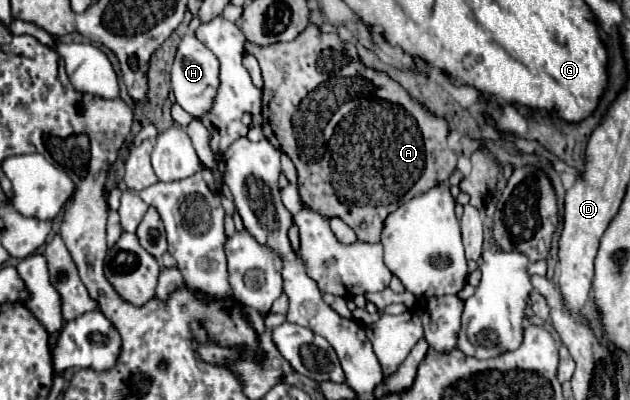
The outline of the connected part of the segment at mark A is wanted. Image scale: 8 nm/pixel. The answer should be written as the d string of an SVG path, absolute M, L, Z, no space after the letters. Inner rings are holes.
M309 24L291 42L277 42L277 44L269 44L269 46L259 46L259 44L249 44L249 40L247 40L245 42L245 52L253 54L259 60L263 82L265 82L265 86L263 86L263 92L265 92L263 94L263 132L265 132L267 140L275 148L279 148L281 152L285 152L293 160L293 164L297 166L297 172L299 172L299 194L301 194L303 204L305 206L311 206L313 210L321 212L327 218L339 216L341 220L345 220L355 230L355 234L357 234L359 240L363 240L363 242L379 242L379 234L381 234L381 228L383 228L385 218L393 210L397 210L401 206L401 202L411 200L411 198L415 198L415 196L431 190L433 186L437 186L441 182L447 182L449 176L451 176L451 172L455 170L455 166L457 166L457 154L447 144L447 136L449 136L449 124L447 124L447 120L441 118L441 116L435 116L425 104L413 100L411 94L399 82L391 80L385 72L367 68L361 62L355 44L341 40L339 34L325 34L325 32L319 30L319 26ZM287 112L293 112L293 116L287 118Z

